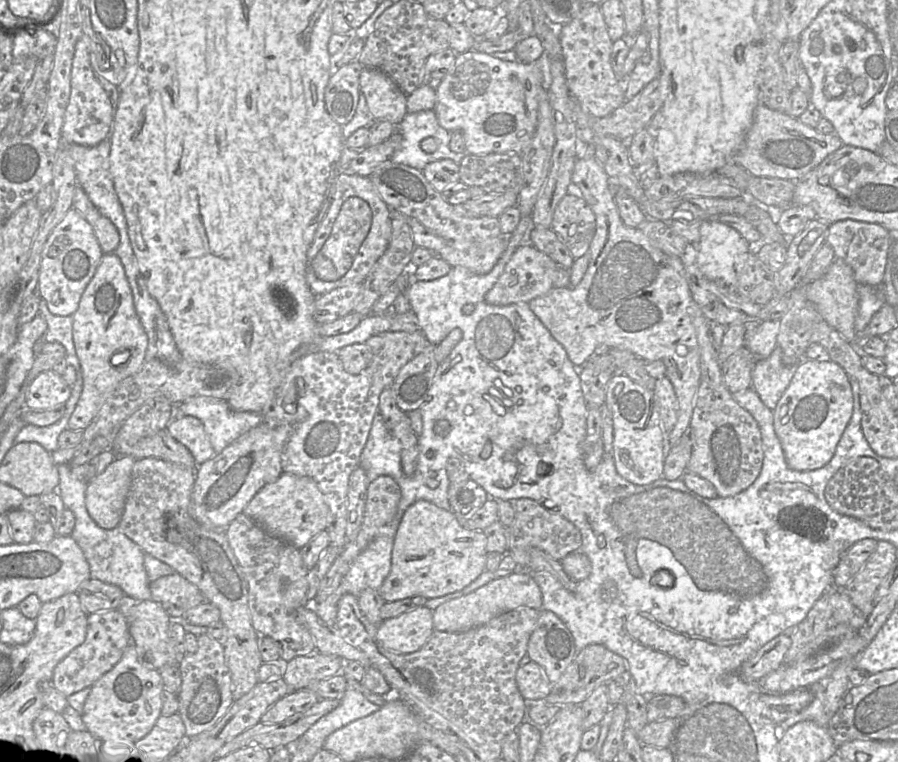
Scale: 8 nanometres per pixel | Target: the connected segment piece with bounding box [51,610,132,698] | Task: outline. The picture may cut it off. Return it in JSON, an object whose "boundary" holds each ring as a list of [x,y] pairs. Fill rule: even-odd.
{"boundary":[[[117,610],[89,614],[84,642],[72,650],[54,668],[51,683],[67,698],[83,689],[91,688],[108,673],[132,645],[126,616]]]}

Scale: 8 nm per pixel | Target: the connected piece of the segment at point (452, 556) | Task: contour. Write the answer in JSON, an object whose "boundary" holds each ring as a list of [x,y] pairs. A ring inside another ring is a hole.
{"boundary":[[[418,500],[407,508],[401,519],[394,538],[391,569],[379,591],[386,602],[413,596],[442,597],[477,579],[485,571],[486,558],[483,531],[465,529],[452,511]]]}

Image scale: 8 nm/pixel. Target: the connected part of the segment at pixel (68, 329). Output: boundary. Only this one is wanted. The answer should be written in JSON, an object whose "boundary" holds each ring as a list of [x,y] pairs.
{"boundary":[[[41,299],[39,315],[47,323],[47,330],[43,337],[48,343],[59,343],[66,350],[66,361],[69,365],[79,370],[79,362],[73,342],[73,318],[72,316],[53,315],[47,309],[45,302]]]}

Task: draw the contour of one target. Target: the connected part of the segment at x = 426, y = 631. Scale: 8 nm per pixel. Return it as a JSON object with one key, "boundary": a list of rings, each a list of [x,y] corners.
{"boundary":[[[420,606],[383,620],[378,625],[376,638],[388,651],[410,654],[419,650],[433,632],[433,612],[426,606]]]}

